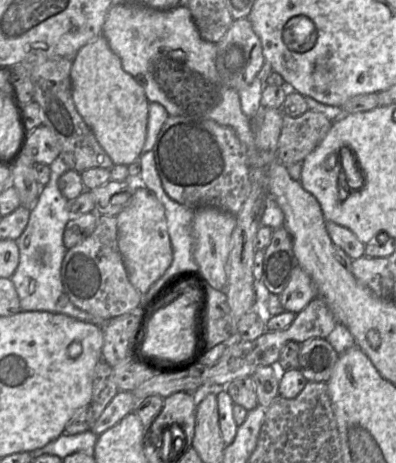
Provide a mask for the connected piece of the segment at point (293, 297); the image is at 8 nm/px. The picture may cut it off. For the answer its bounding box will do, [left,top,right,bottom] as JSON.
[279,265,317,314]

